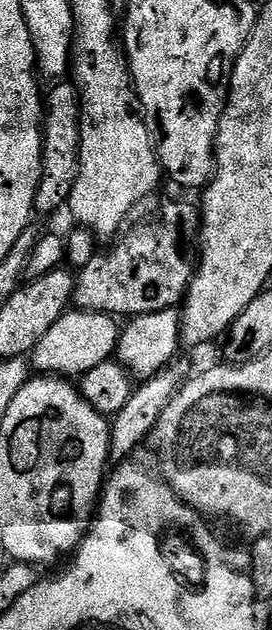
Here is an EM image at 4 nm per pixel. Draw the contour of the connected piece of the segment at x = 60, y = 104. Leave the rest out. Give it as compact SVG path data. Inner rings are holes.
M56 82L52 93L47 93L42 117L44 149L42 150L42 172L36 187L35 211L56 212L68 203L72 183L80 169L80 94L72 82Z

